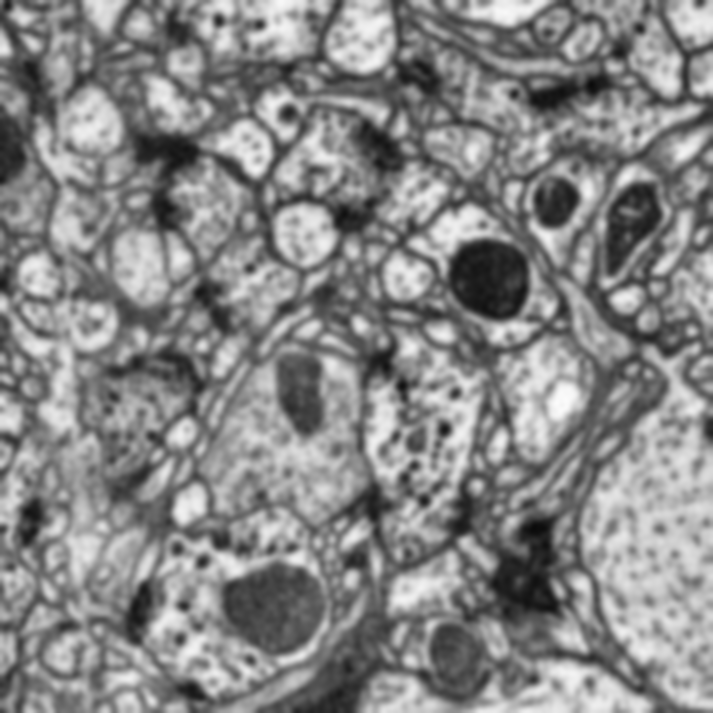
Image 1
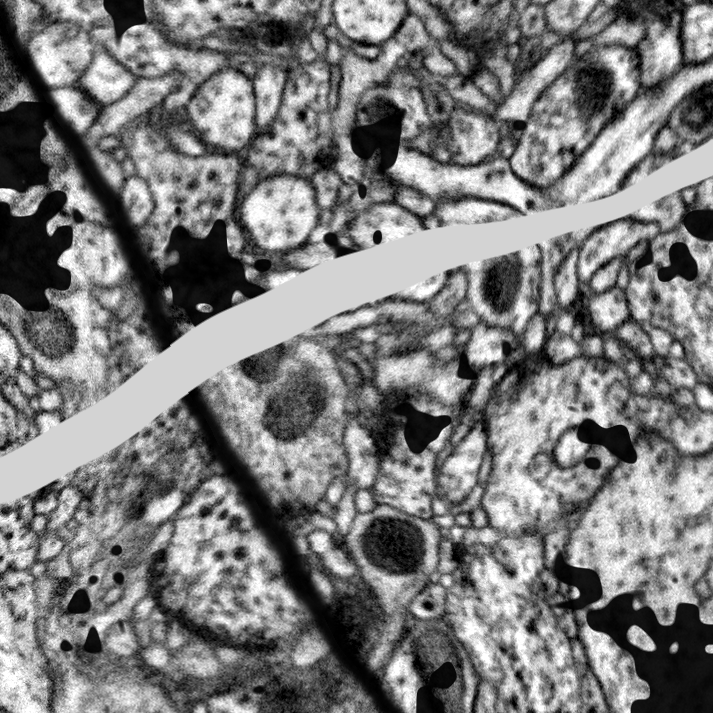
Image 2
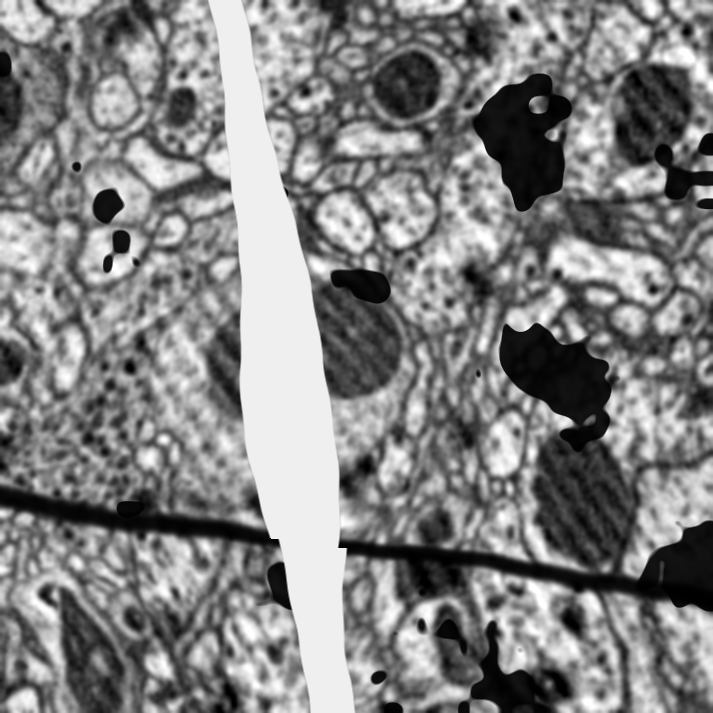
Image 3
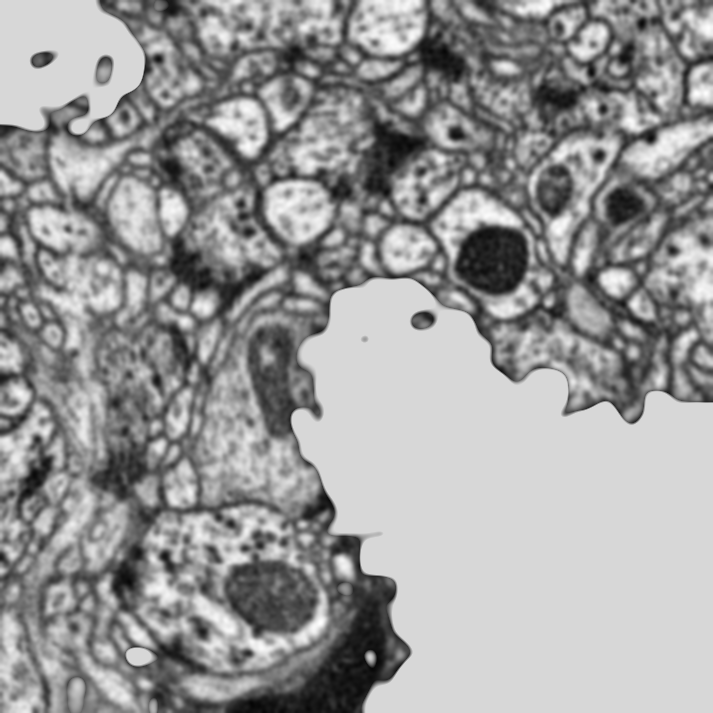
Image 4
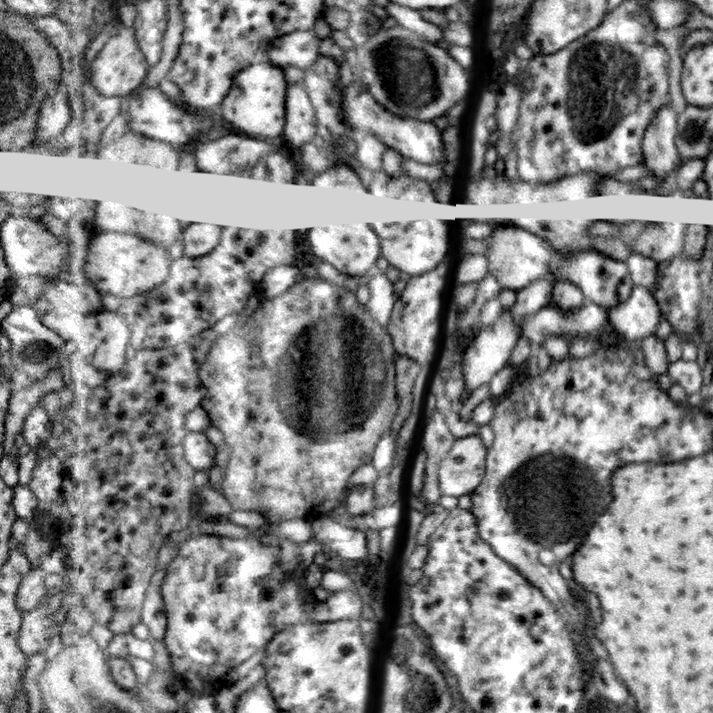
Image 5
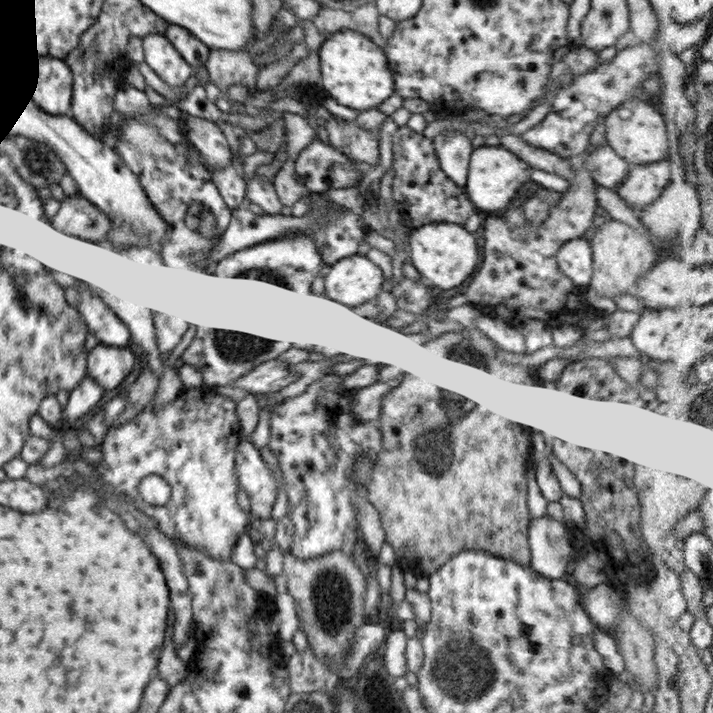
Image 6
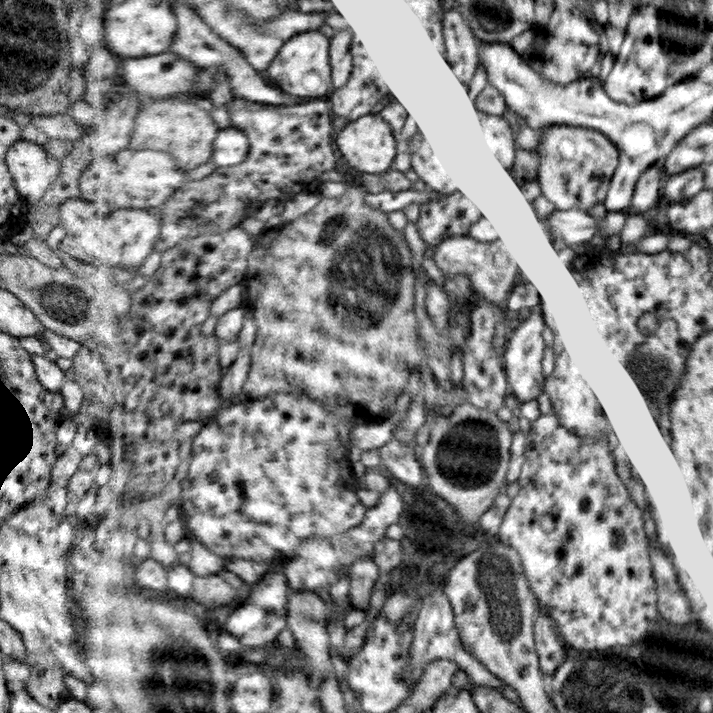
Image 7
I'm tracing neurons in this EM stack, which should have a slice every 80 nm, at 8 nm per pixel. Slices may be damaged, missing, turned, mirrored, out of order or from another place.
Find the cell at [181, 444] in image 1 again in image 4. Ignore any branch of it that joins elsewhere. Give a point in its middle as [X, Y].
[179, 418]

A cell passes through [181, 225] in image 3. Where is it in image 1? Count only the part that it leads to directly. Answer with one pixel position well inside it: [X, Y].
[184, 262]

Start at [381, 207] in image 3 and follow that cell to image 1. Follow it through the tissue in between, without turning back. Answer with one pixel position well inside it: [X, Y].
[406, 277]

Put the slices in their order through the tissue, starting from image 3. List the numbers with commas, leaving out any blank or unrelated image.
3, 5, 7, 2, 6, 4, 1

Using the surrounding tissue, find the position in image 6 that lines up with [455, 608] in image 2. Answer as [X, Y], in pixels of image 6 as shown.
[285, 680]

